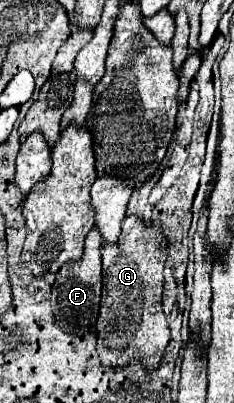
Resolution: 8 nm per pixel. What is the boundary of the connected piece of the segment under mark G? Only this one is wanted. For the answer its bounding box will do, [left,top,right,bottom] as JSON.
[97,215,169,369]

